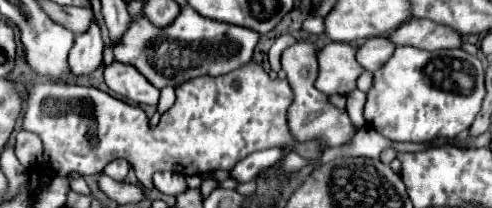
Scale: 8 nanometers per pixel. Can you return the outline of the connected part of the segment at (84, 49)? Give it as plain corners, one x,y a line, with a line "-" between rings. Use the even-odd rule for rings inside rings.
94,16
90,28
82,34
76,34
74,46
68,52
68,64
72,72
76,76
94,72
102,64
102,50
104,50
104,42
102,42
100,26

